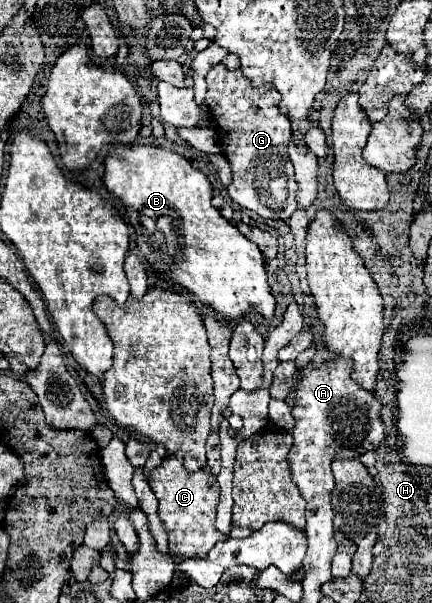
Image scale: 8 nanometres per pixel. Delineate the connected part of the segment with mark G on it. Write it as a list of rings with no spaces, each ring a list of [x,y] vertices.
[[[222,63],[206,73],[206,83],[206,105],[216,123],[218,139],[222,139],[224,155],[232,165],[234,181],[228,187],[230,199],[264,219],[290,219],[296,211],[298,185],[294,181],[294,167],[286,155],[290,121],[278,111],[280,93],[272,85],[252,87],[240,69],[230,71]]]

